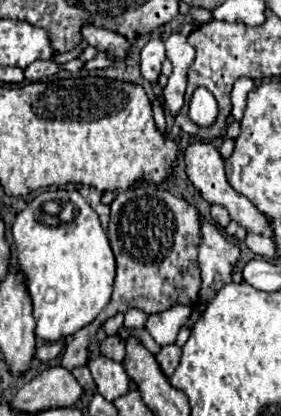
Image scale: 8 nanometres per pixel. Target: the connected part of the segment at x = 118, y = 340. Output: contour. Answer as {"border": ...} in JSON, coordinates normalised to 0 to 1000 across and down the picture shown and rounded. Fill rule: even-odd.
{"border":[[[377,810],[363,825],[356,825],[356,849],[384,863],[406,863],[420,873],[434,873],[441,853],[448,853],[448,839],[441,839],[441,815],[434,810]]]}

